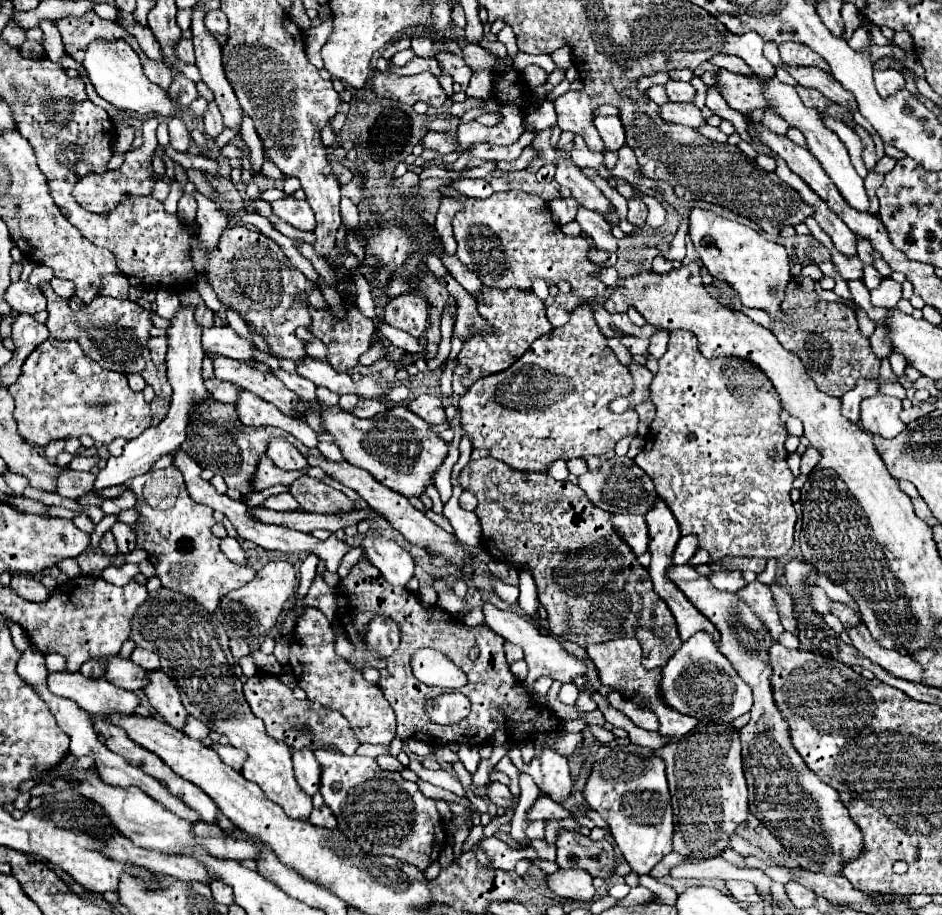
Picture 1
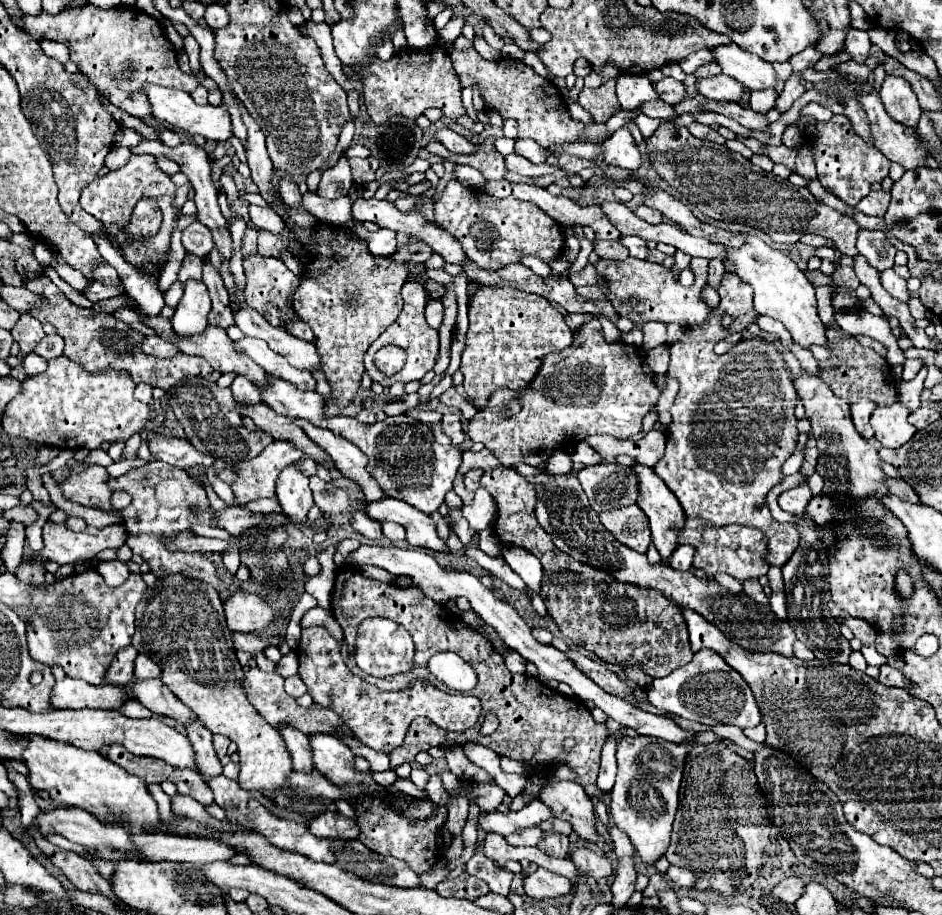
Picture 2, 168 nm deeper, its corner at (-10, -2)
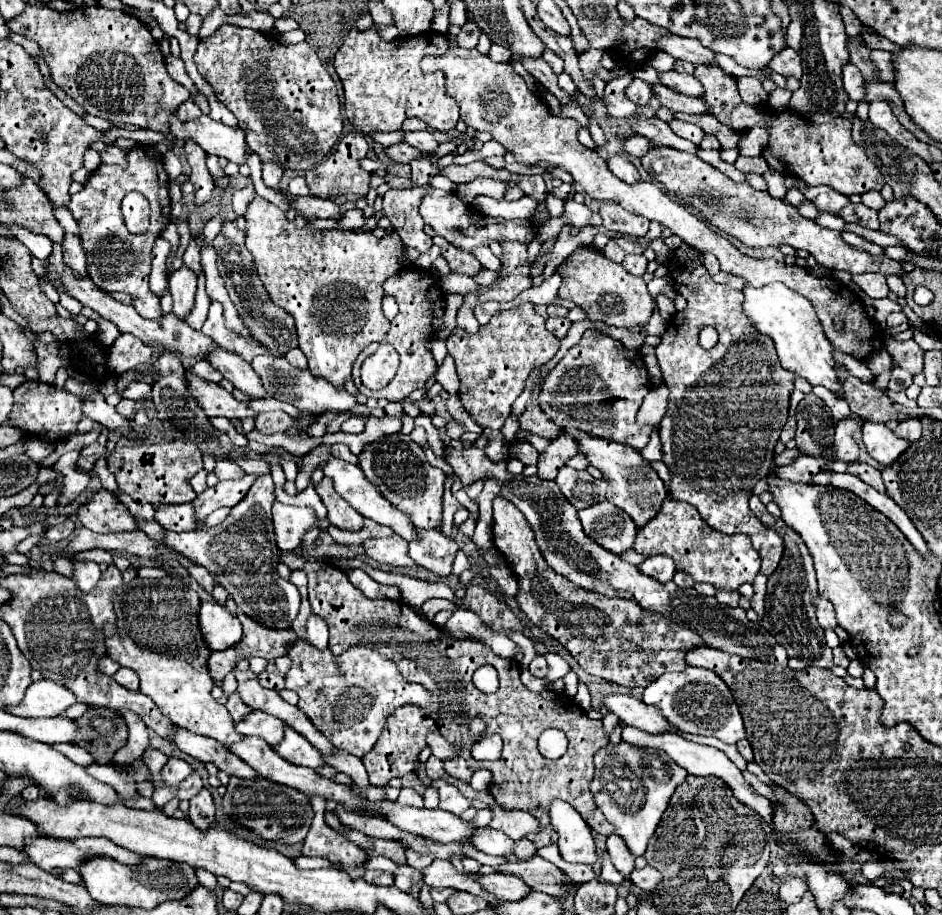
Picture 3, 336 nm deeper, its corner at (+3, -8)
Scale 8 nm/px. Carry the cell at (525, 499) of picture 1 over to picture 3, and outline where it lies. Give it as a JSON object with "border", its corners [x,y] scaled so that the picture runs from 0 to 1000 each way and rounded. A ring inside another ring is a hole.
{"border":[[[525,541],[525,545],[523,545],[523,593],[525,593],[528,602],[538,611],[545,626],[549,628],[551,648],[547,655],[549,655],[553,668],[559,672],[559,677],[568,685],[579,690],[583,696],[591,698],[625,738],[632,738],[632,740],[638,740],[642,744],[651,744],[655,749],[663,749],[663,751],[687,751],[700,738],[704,738],[708,733],[725,733],[729,727],[727,714],[734,707],[746,705],[746,701],[740,692],[736,692],[729,685],[708,679],[704,672],[693,672],[693,668],[685,668],[683,663],[678,663],[676,659],[670,659],[668,655],[642,652],[642,650],[634,650],[630,646],[621,646],[621,644],[613,642],[610,637],[606,637],[604,633],[600,633],[598,628],[589,626],[579,615],[572,598],[568,596],[566,580],[564,580],[562,572],[557,569],[557,565],[553,563],[553,558],[549,554],[545,554],[545,550],[540,550],[532,541]]]}

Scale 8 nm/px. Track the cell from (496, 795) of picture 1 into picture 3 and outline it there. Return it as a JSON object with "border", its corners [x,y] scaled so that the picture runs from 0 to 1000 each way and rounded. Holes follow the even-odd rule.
{"border":[[[466,851],[466,854],[460,854],[460,860],[464,860],[464,864],[466,864],[466,873],[468,873],[466,884],[489,891],[494,884],[500,882],[500,873],[489,869],[489,864],[483,858]]]}

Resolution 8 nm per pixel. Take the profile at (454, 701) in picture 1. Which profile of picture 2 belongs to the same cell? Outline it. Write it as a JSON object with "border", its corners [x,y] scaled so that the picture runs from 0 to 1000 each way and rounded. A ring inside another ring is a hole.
{"border":[[[327,685],[321,687],[321,698],[316,705],[316,720],[318,720],[318,742],[327,751],[333,768],[352,775],[369,797],[376,801],[378,808],[389,812],[395,819],[412,823],[427,814],[429,803],[435,790],[450,781],[459,786],[465,795],[476,799],[495,799],[505,792],[507,781],[512,779],[510,766],[499,760],[490,757],[473,757],[450,742],[439,742],[437,751],[429,755],[406,755],[399,749],[389,746],[380,738],[372,736],[363,716],[361,716],[361,702],[350,696],[344,685]]]}

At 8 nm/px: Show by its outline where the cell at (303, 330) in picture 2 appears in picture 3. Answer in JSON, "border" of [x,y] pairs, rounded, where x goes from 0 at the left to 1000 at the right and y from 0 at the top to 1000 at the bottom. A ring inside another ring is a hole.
{"border":[[[237,248],[237,252],[228,261],[228,270],[230,270],[230,277],[232,277],[232,283],[230,283],[232,296],[235,296],[235,303],[239,305],[241,318],[243,318],[256,349],[266,360],[271,370],[275,370],[275,375],[279,375],[288,384],[296,384],[298,388],[303,388],[307,381],[313,381],[315,379],[315,364],[313,364],[311,346],[303,338],[288,331],[286,320],[281,318],[281,314],[279,314],[279,309],[273,303],[273,296],[269,292],[269,281],[260,272],[258,252],[256,252],[256,257],[249,257],[247,250]]]}

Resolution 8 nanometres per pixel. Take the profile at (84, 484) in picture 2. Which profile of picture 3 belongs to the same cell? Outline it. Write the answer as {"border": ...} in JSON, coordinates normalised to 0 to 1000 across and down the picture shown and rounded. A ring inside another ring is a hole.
{"border":[[[111,534],[101,537],[94,548],[82,556],[80,565],[88,576],[103,583],[145,578],[145,572],[135,554]]]}

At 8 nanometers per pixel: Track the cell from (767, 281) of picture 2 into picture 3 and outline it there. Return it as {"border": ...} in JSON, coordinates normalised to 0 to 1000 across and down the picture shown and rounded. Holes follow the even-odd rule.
{"border":[[[829,309],[812,311],[808,316],[799,316],[793,311],[789,320],[791,320],[791,329],[789,329],[791,344],[799,351],[804,362],[810,362],[821,370],[831,403],[846,408],[848,412],[857,414],[861,421],[874,421],[878,425],[891,427],[893,421],[889,421],[889,408],[884,405],[889,401],[882,388],[884,379],[874,366],[863,333],[852,322],[846,322],[842,316]]]}

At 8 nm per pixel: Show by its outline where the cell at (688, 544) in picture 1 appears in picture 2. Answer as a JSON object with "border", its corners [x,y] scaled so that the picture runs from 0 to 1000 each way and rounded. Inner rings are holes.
{"border":[[[720,596],[709,611],[709,617],[720,624],[730,624],[735,620],[735,609],[737,600],[732,600],[732,596]]]}

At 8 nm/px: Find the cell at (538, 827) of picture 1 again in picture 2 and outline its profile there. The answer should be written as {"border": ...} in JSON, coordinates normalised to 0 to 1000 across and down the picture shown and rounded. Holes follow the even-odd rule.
{"border":[[[563,904],[563,906],[554,906],[554,908],[548,908],[548,910],[541,910],[537,915],[537,919],[546,926],[567,926],[575,915],[575,906],[571,904]]]}

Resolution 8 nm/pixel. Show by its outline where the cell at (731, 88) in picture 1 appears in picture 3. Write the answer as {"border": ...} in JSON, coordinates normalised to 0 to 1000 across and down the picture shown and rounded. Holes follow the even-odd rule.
{"border":[[[719,78],[702,80],[702,91],[708,93],[710,97],[725,102],[725,104],[731,104],[731,106],[744,106],[746,104],[744,91],[736,82],[729,82],[729,80],[719,80]]]}

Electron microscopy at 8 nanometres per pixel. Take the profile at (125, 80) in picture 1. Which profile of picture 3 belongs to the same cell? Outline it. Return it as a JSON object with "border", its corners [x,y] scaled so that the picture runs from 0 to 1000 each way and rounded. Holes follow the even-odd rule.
{"border":[[[184,123],[179,126],[179,143],[184,150],[192,154],[207,154],[220,169],[239,172],[247,178],[260,178],[260,167],[264,165],[260,156],[260,148],[256,141],[241,139],[222,126],[211,126],[203,132],[190,132]]]}

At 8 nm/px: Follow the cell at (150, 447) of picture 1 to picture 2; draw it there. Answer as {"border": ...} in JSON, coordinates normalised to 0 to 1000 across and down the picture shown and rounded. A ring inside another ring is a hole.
{"border":[[[202,305],[195,309],[195,322],[183,346],[185,362],[195,368],[210,366],[221,355],[223,342],[223,322],[214,307]]]}

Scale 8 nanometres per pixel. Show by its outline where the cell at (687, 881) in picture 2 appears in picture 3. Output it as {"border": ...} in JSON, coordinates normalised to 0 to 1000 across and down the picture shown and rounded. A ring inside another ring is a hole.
{"border":[[[687,945],[683,950],[674,950],[670,954],[670,963],[672,963],[672,967],[676,967],[683,974],[693,974],[702,965],[702,954]]]}

